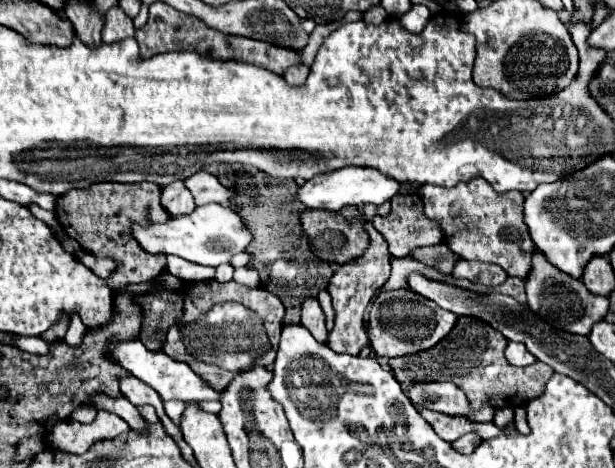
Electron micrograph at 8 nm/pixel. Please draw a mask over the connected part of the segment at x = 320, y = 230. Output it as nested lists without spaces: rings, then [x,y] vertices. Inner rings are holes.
[[[345,207],[343,211],[313,211],[313,209],[305,209],[299,215],[301,221],[301,229],[309,239],[309,247],[311,253],[327,263],[347,263],[357,259],[369,245],[369,237],[363,229],[363,217],[359,217],[357,207]]]

